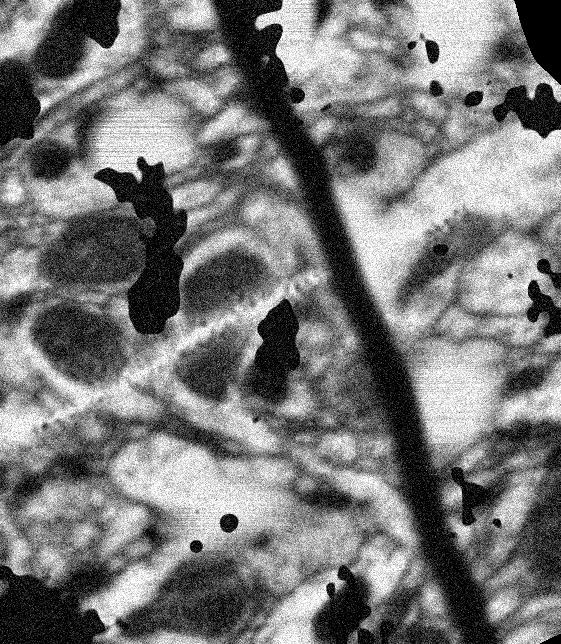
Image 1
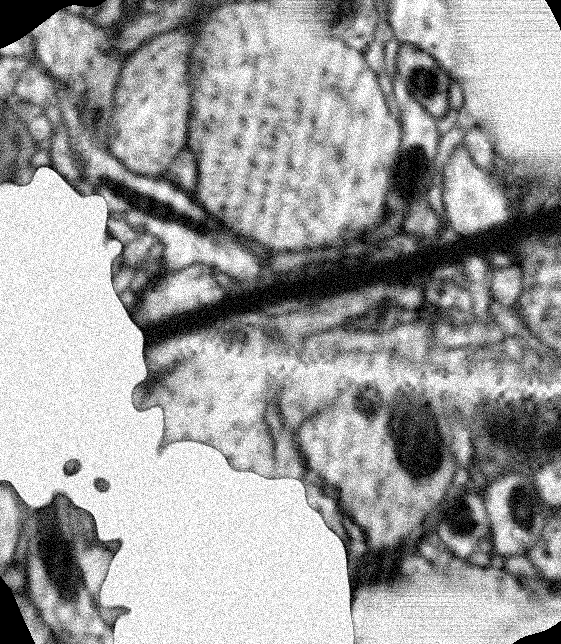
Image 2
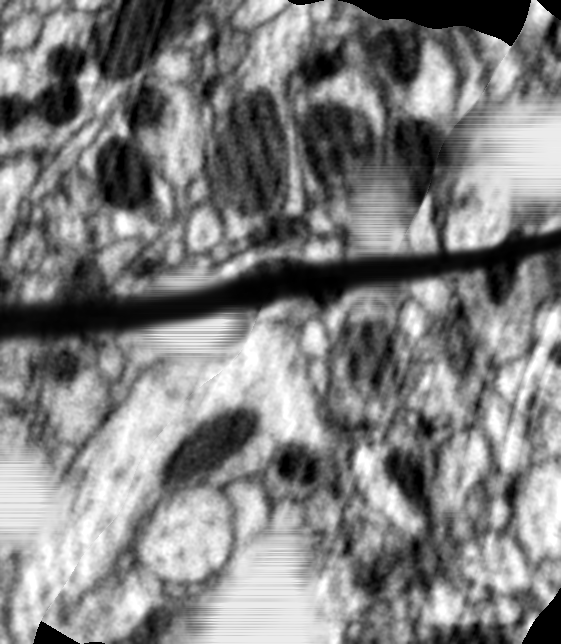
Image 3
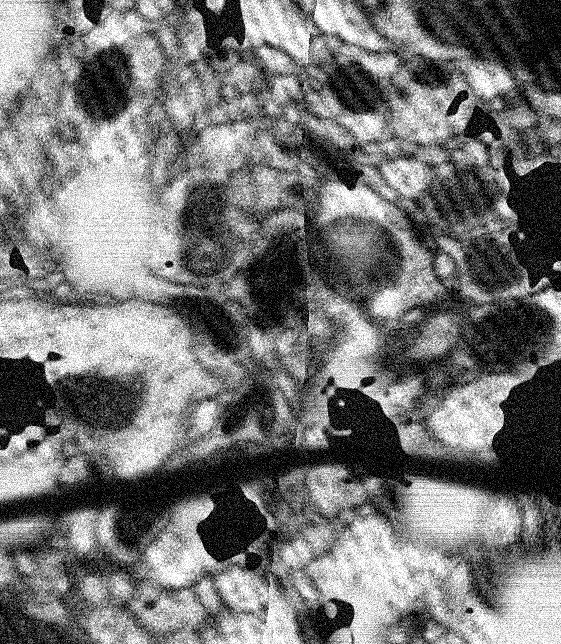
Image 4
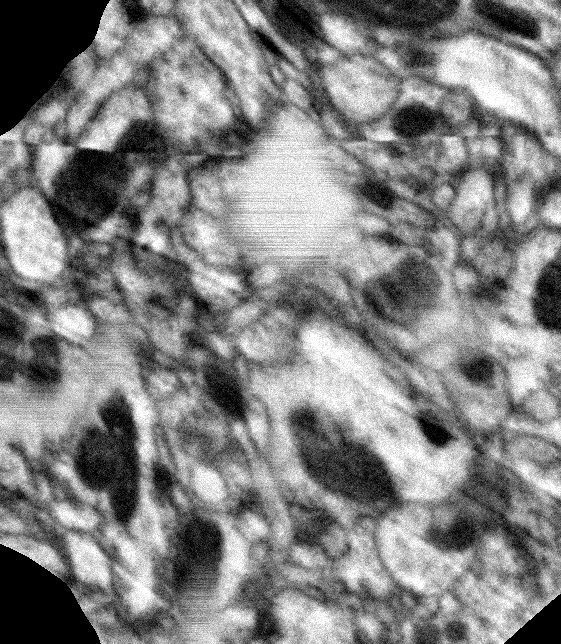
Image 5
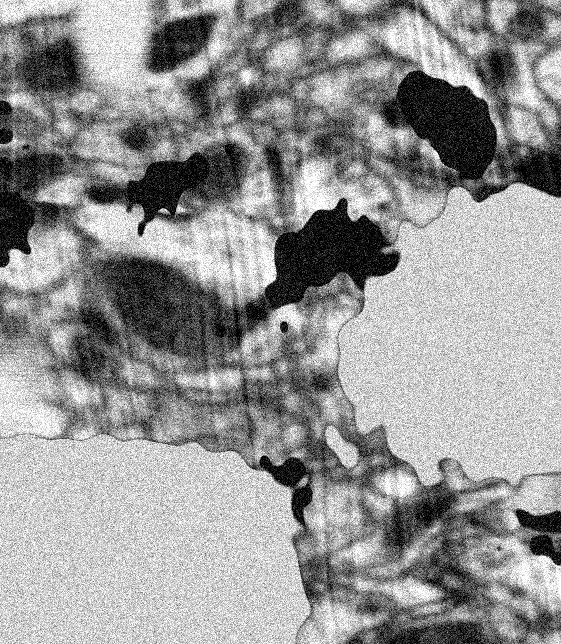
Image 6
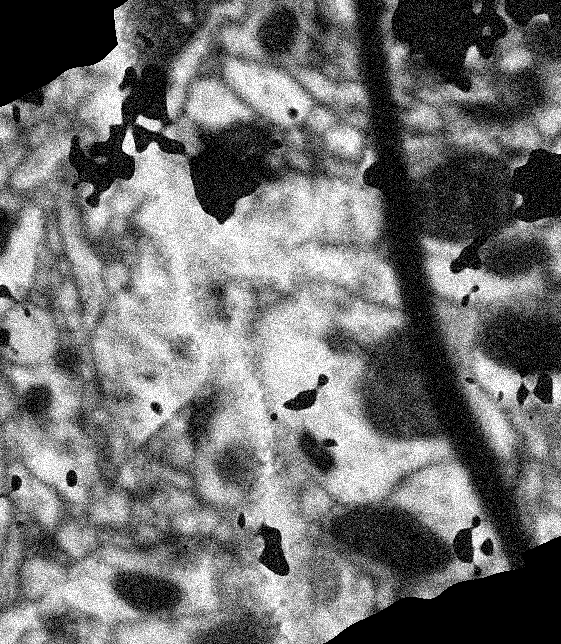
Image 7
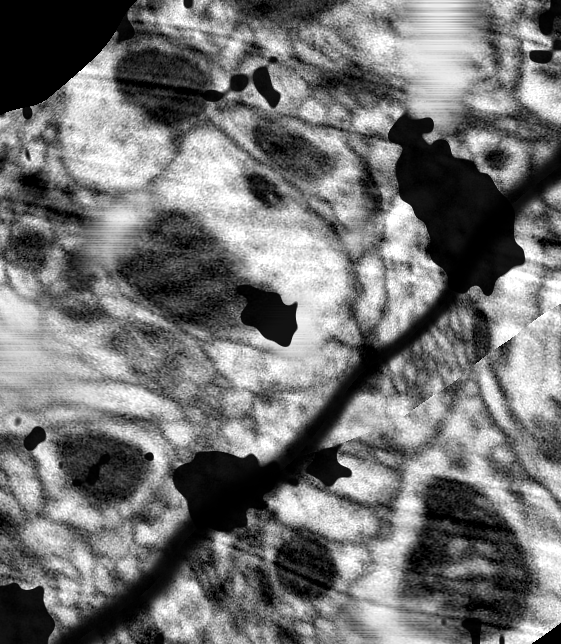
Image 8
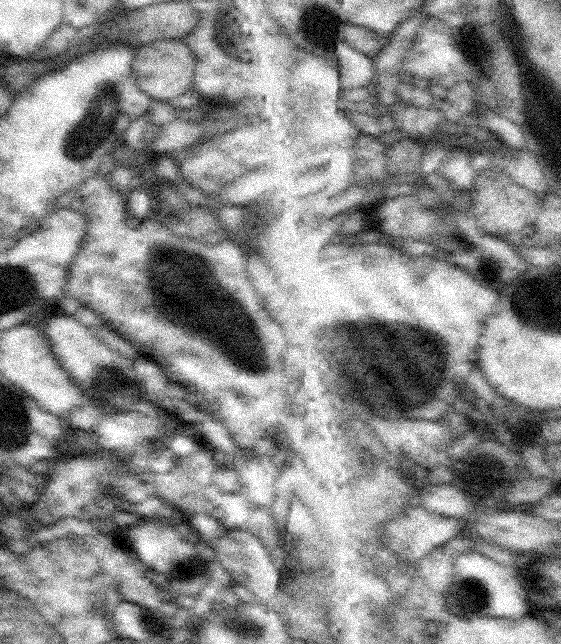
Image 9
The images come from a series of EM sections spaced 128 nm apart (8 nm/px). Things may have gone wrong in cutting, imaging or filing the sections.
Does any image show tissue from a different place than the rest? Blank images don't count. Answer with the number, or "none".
2

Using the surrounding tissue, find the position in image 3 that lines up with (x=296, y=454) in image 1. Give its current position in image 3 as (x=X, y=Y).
(x=429, y=287)

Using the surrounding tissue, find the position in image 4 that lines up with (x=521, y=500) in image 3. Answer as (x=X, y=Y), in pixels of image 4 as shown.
(x=224, y=596)

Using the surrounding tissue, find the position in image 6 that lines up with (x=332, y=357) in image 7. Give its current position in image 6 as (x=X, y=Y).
(x=258, y=294)

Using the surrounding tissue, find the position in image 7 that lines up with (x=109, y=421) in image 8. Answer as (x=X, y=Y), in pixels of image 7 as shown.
(x=431, y=250)

